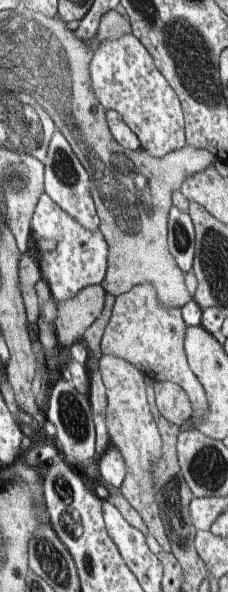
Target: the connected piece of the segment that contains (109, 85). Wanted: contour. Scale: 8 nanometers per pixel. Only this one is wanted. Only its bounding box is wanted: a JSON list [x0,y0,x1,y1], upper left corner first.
[91,33,187,158]

